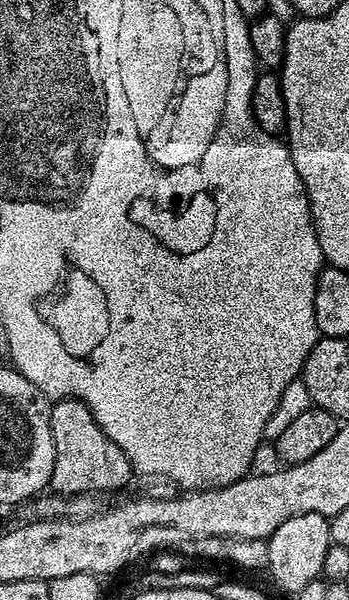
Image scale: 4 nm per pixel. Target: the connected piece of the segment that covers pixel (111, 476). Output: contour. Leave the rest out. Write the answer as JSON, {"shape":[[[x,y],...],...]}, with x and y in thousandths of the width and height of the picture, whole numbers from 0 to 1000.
{"shape":[[[175,663],[140,677],[140,713],[152,720],[158,758],[143,815],[169,827],[287,827],[341,817],[381,785],[358,753],[289,720],[289,707],[266,700],[266,687],[223,663]]]}

